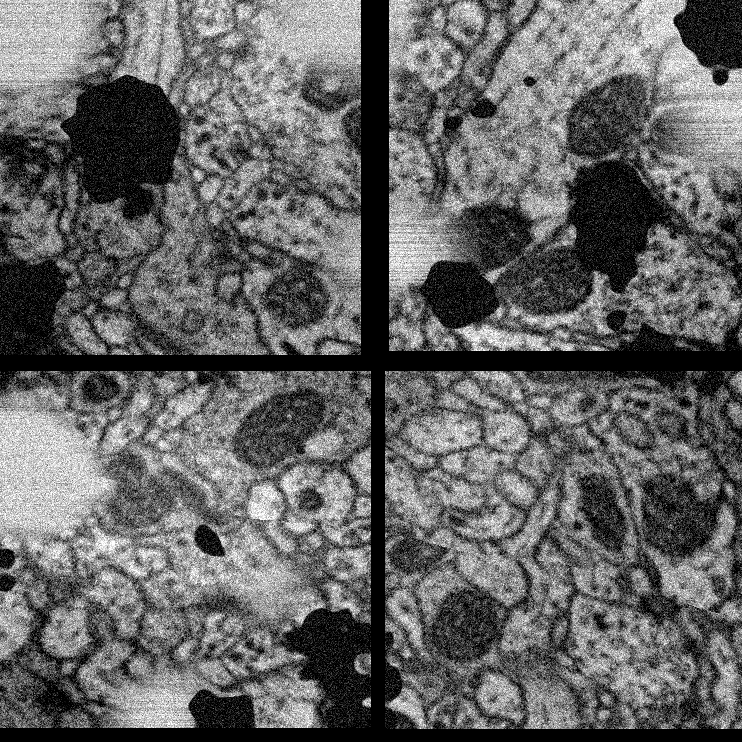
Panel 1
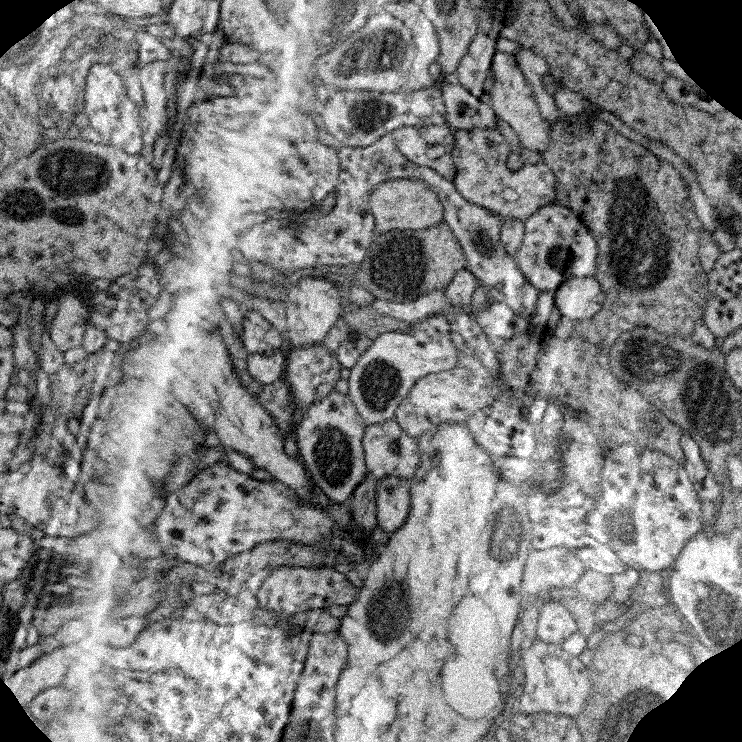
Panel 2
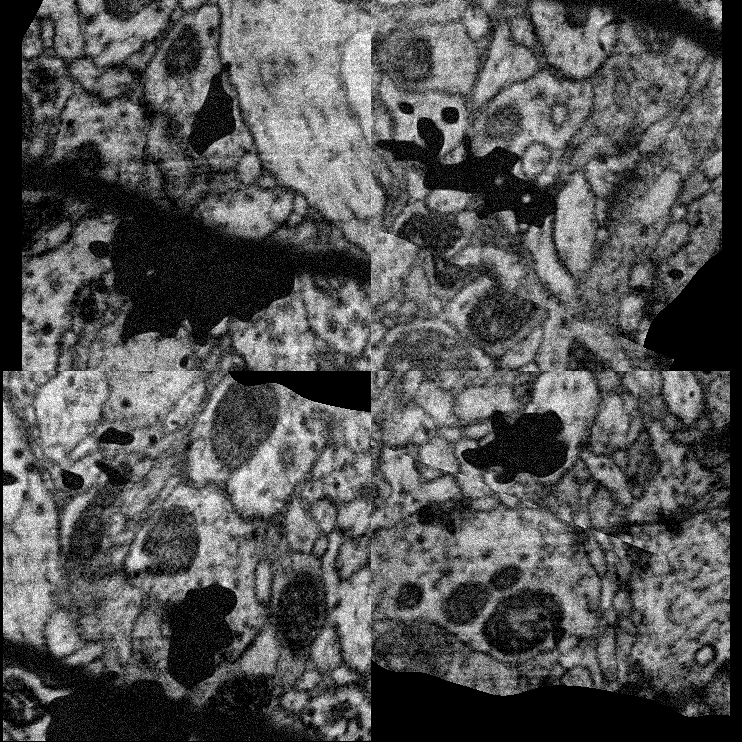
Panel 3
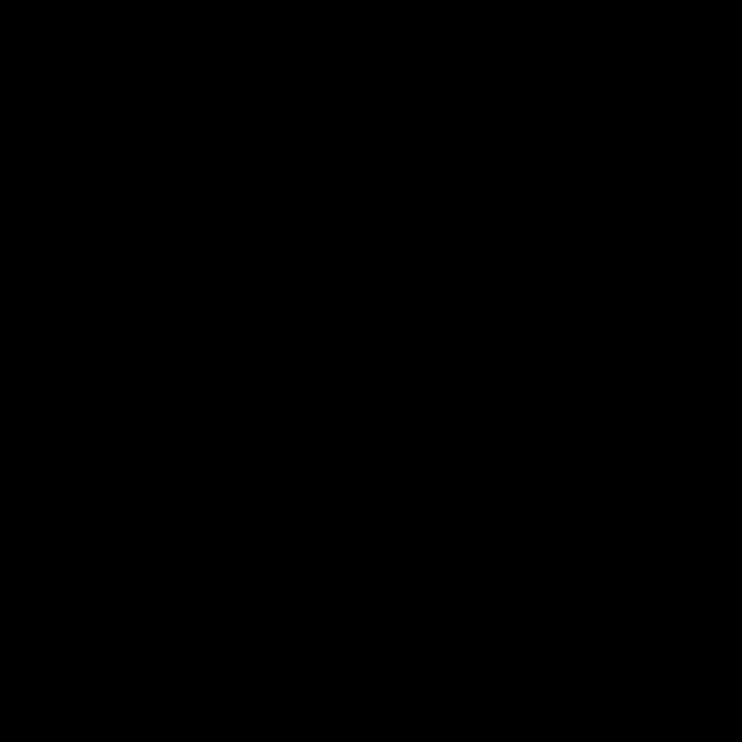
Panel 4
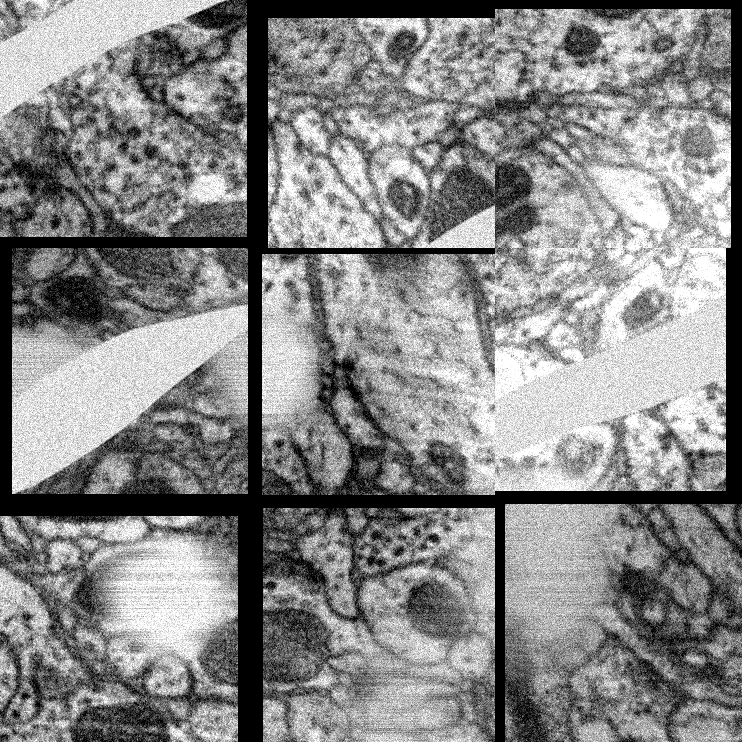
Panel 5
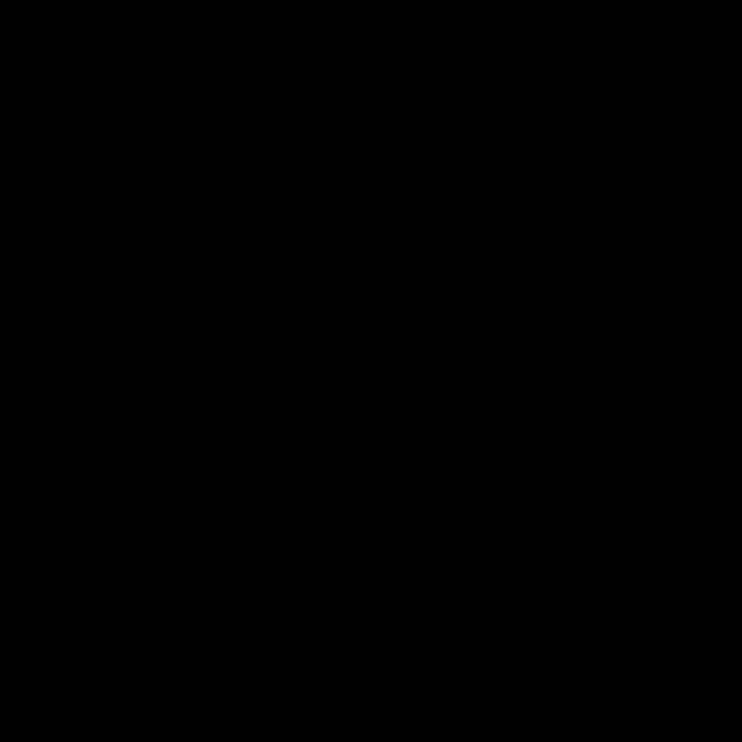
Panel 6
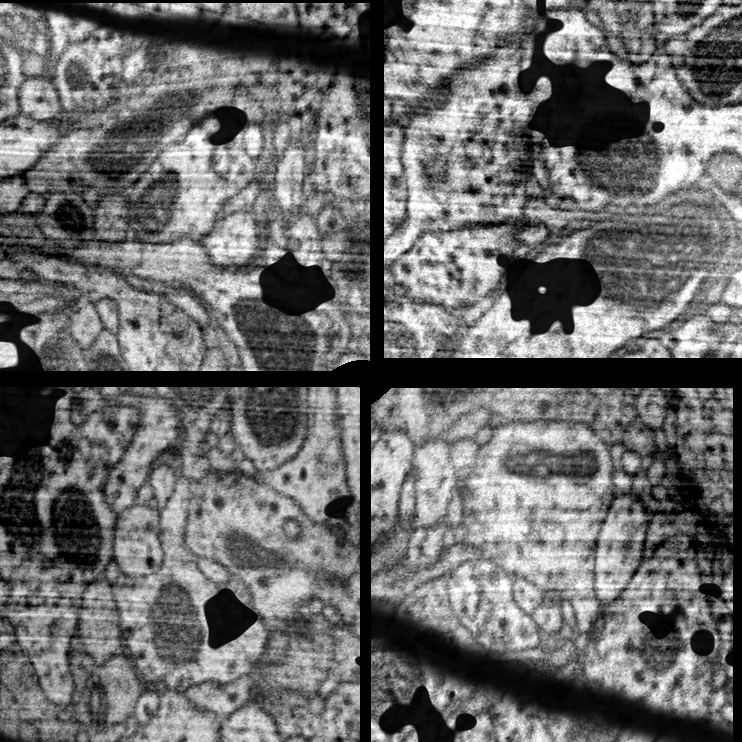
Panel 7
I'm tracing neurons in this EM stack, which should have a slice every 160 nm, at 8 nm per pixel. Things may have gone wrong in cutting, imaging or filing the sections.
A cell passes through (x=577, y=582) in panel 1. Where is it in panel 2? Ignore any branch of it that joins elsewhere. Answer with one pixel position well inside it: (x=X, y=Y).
(x=355, y=118)

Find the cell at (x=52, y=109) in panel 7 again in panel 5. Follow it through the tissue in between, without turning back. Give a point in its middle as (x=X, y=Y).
(x=494, y=136)

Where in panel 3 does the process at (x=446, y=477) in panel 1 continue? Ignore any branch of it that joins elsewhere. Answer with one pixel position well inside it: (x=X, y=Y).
(x=503, y=130)

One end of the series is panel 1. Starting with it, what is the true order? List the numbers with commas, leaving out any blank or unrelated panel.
1, 2, 3, 5, 7

